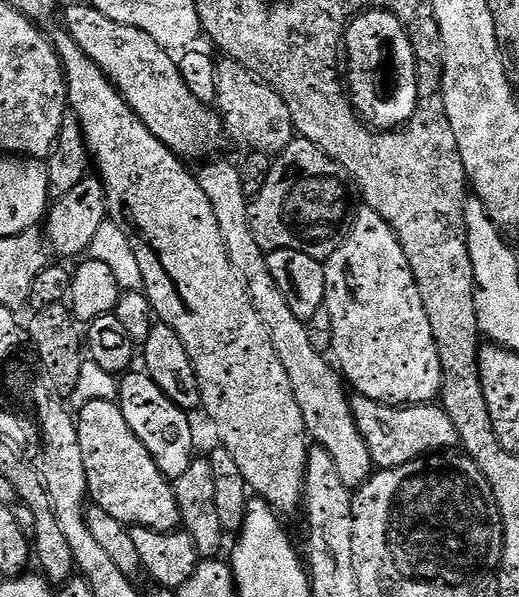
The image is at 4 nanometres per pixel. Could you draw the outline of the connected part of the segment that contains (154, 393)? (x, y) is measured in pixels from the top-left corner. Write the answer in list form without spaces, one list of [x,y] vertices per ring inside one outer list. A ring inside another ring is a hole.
[[[131,370],[118,381],[117,403],[121,414],[125,414],[125,422],[129,422],[129,430],[141,438],[145,450],[157,462],[157,470],[174,482],[189,470],[189,466],[197,459],[195,452],[195,432],[191,429],[192,417],[172,402],[170,398],[153,382],[146,370]]]

